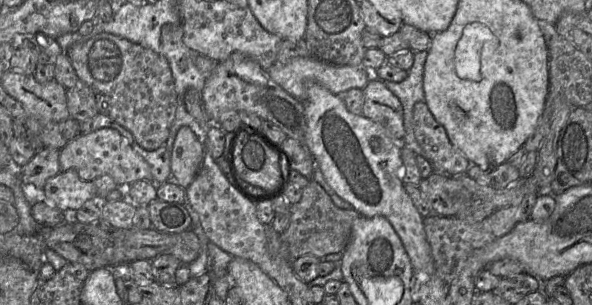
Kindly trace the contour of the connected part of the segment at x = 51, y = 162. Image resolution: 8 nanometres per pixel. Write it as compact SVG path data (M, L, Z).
M46 147L36 152L27 164L20 166L21 182L43 188L49 178L61 172L59 154L60 150L53 147Z

